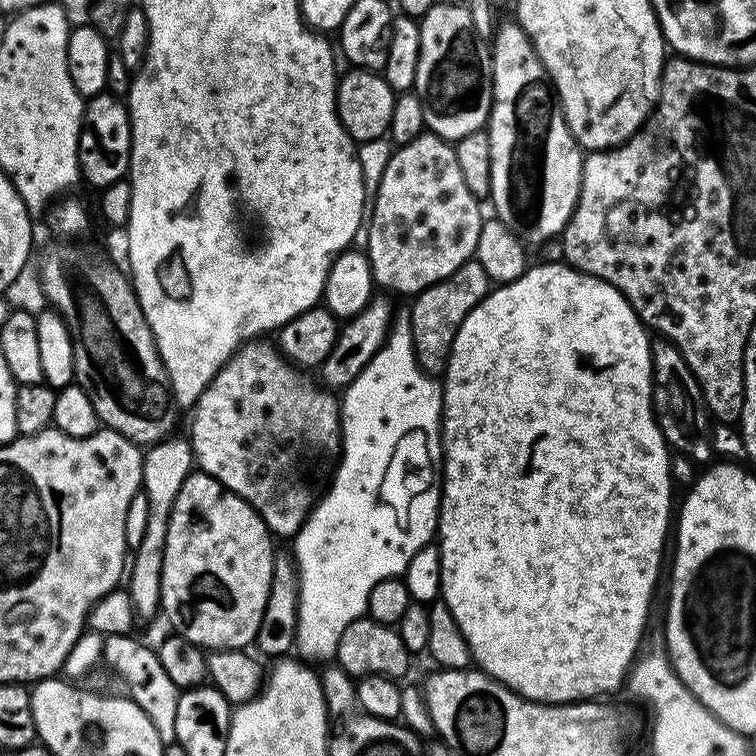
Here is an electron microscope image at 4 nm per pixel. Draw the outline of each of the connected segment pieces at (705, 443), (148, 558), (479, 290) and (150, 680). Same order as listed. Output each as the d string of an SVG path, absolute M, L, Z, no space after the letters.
M658 336L652 340L653 383L664 390L668 401L659 405L658 416L664 441L679 455L685 456L697 466L707 466L713 463L712 429L713 421L705 405L704 395L693 372L686 366L679 350L664 337Z
M169 438L159 444L153 444L144 452L144 469L142 470L142 494L148 503L146 510L146 534L142 542L130 556L130 571L126 576L126 590L134 606L137 621L152 620L161 611L160 595L162 594L162 558L166 550L166 530L170 514L174 510L174 498L182 490L182 482L194 470L194 453L187 439Z
M473 258L458 266L458 270L450 274L450 278L442 278L442 282L434 282L434 286L417 292L411 301L412 316L410 315L417 357L433 356L439 362L446 361L459 326L465 321L466 316L488 296L489 291L490 281L486 270L482 270L482 266Z
M110 635L103 639L102 660L104 664L116 668L124 677L128 686L127 693L155 723L163 745L173 743L175 741L174 718L177 716L177 698L180 690L166 674L159 655L134 639L133 635Z

